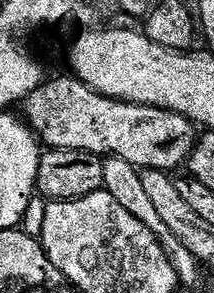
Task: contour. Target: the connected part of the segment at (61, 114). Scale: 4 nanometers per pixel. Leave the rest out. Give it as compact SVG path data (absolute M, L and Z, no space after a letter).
M74 75L44 80L37 91L30 93L21 103L21 116L36 137L47 149L76 149L89 151L101 158L120 157L125 163L140 171L161 169L172 171L184 164L195 147L197 127L185 115L177 115L161 107L145 107L137 103L125 103L93 91Z

